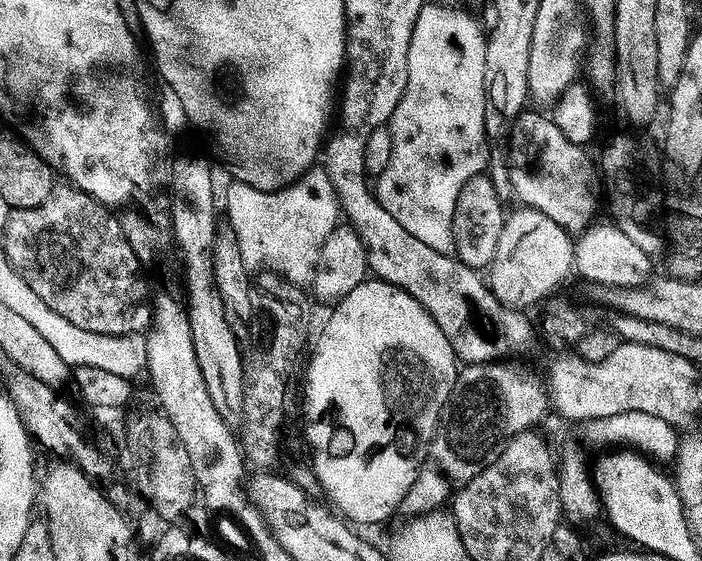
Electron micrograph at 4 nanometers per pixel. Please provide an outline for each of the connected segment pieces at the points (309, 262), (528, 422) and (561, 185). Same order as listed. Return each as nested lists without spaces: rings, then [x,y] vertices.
[[[313,166],[301,180],[280,192],[254,190],[239,182],[233,185],[227,221],[237,235],[249,271],[283,276],[297,286],[311,285],[322,246],[326,246],[326,238],[334,234],[342,220],[340,199],[327,167]]]
[[[507,363],[467,365],[461,369],[454,390],[440,415],[439,426],[436,427],[435,436],[424,456],[418,478],[414,486],[410,486],[410,494],[406,494],[400,512],[406,514],[405,517],[415,518],[443,509],[457,492],[472,482],[482,469],[488,467],[490,459],[500,447],[514,437],[535,429],[549,410],[550,397],[547,391],[531,386],[528,377],[522,376]]]
[[[531,110],[525,111],[516,117],[510,128],[510,161],[513,180],[513,190],[519,203],[525,208],[533,208],[546,218],[558,222],[573,237],[584,235],[597,223],[596,215],[600,212],[600,188],[602,189],[602,176],[594,160],[587,156],[581,145],[570,142],[556,125],[555,119],[539,116]]]

